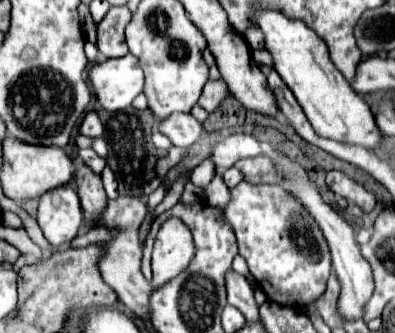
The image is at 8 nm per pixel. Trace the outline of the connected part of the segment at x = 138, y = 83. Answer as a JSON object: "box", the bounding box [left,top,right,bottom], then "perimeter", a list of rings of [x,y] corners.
{"box":[87,53,143,111],"perimeter":[[[131,53],[93,65],[87,79],[99,105],[107,111],[121,111],[129,107],[143,91],[143,71]]]}

